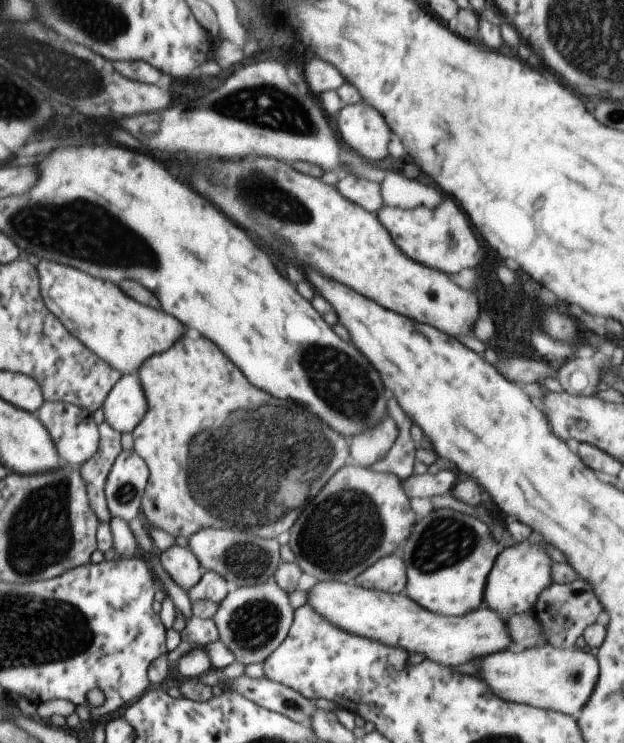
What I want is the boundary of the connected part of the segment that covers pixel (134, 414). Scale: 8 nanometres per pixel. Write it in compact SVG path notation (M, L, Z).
M139 373L125 374L103 408L106 420L121 433L132 432L148 416L148 398Z

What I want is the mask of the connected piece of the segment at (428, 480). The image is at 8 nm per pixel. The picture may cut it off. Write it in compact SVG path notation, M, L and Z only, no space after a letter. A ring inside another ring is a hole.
M438 472L437 474L413 474L404 480L404 489L408 496L430 499L432 496L442 496L453 490L456 482L454 472Z

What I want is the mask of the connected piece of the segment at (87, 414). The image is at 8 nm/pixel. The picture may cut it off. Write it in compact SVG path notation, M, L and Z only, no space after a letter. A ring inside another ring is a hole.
M48 402L38 412L55 438L59 452L67 464L81 466L98 454L101 447L101 430L94 413L84 407L67 402Z

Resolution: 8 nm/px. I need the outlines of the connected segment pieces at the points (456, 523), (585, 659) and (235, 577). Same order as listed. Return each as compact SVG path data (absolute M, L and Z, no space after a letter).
M448 508L433 510L428 516L420 519L415 528L416 536L408 540L404 548L403 560L408 560L407 565L407 590L408 596L424 608L444 616L459 617L482 602L484 590L487 590L487 579L490 578L492 567L498 560L498 544L490 528L468 514L460 514Z
M548 644L524 652L508 649L477 661L477 676L486 684L492 684L492 690L498 696L504 696L504 700L561 712L575 718L590 702L599 682L599 660L584 650L578 650L577 646L563 649Z
M202 528L194 536L189 536L188 542L192 554L206 570L220 573L235 588L266 583L270 577L275 576L283 563L280 559L280 544L276 539L264 540L245 530L239 532L232 529Z

